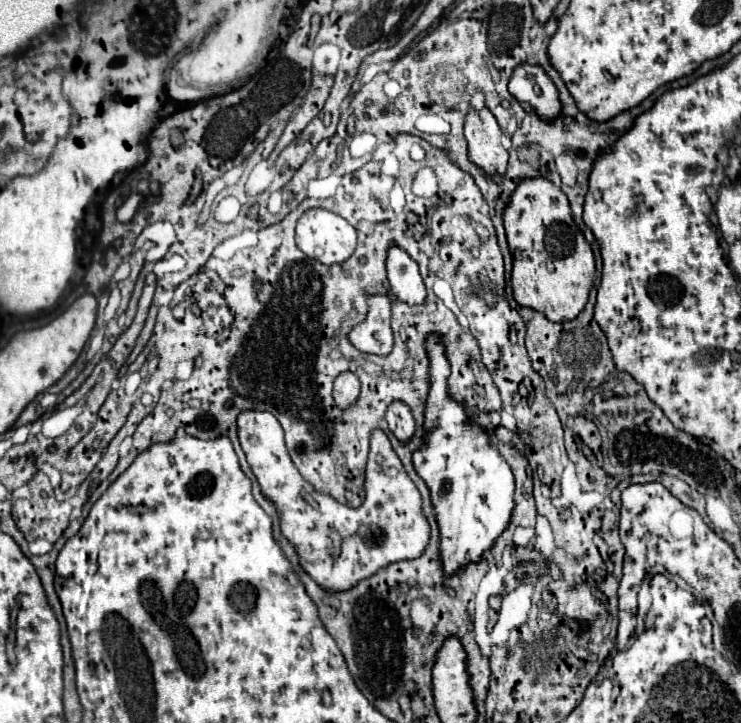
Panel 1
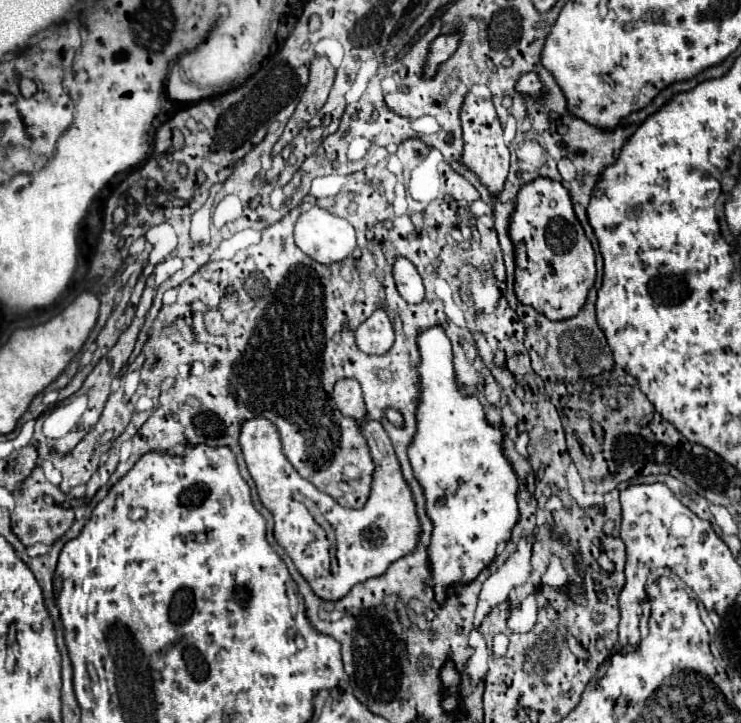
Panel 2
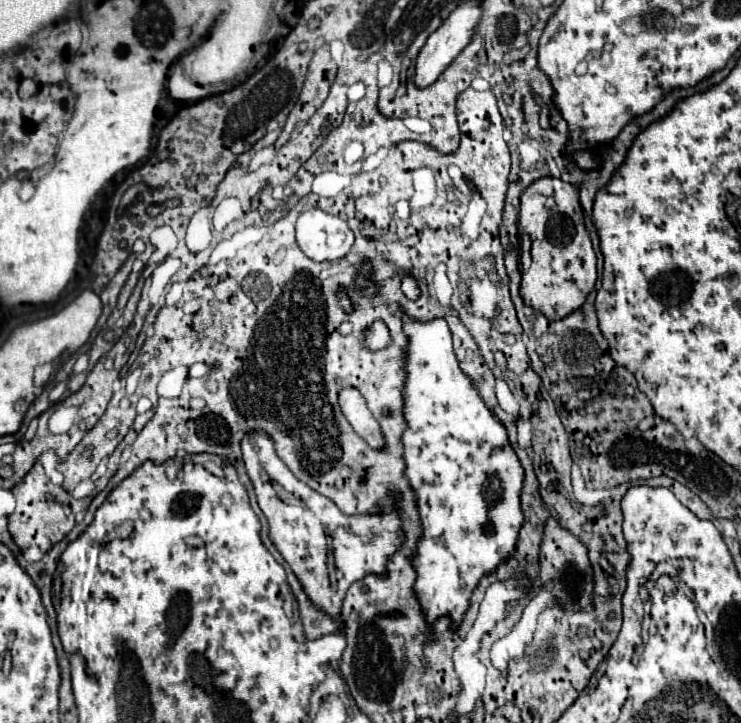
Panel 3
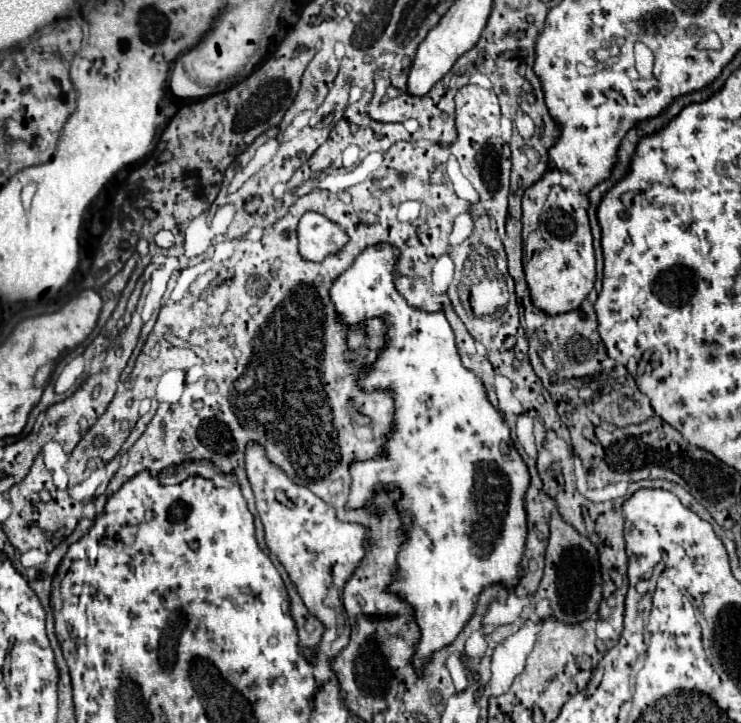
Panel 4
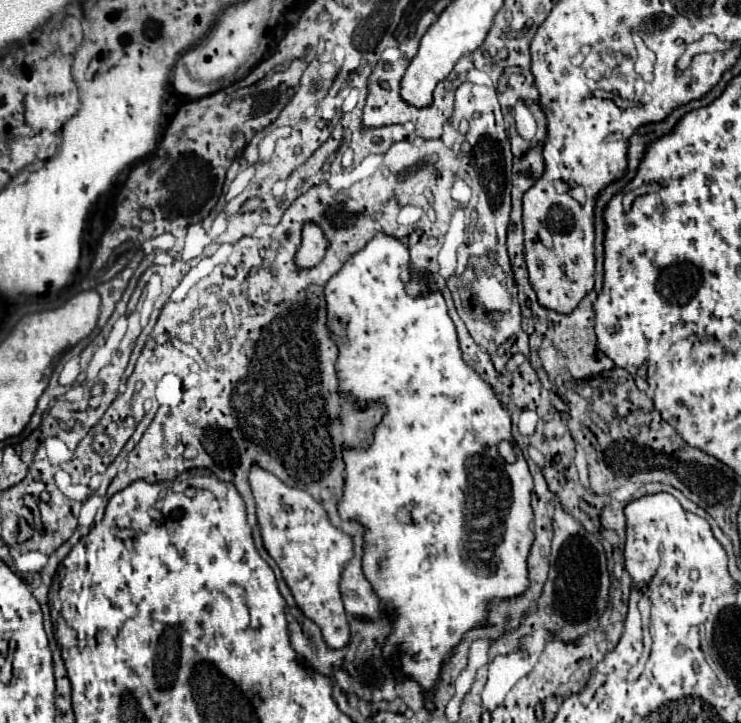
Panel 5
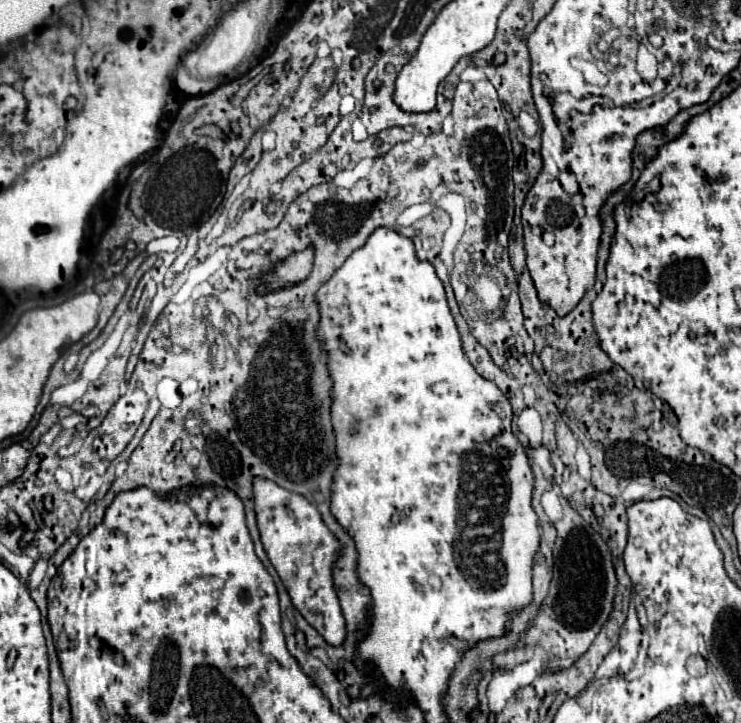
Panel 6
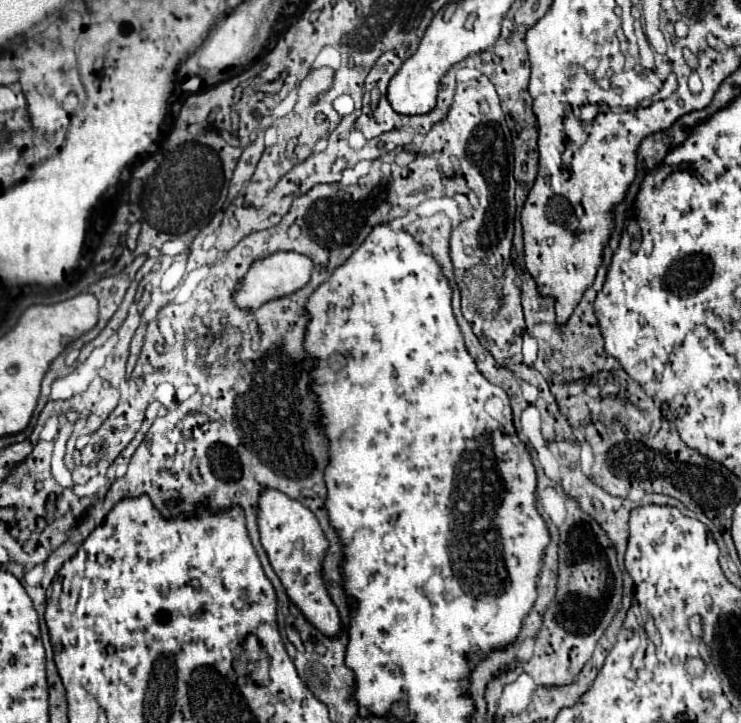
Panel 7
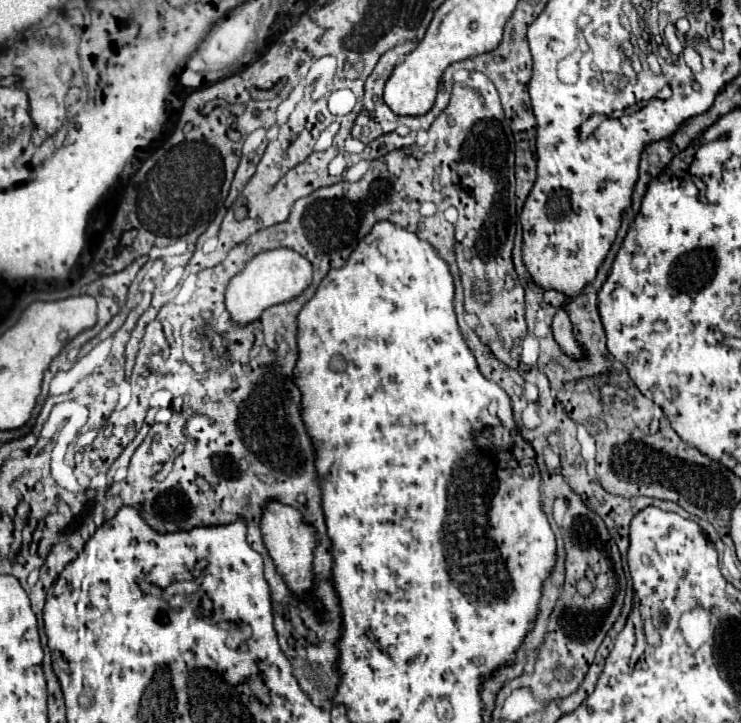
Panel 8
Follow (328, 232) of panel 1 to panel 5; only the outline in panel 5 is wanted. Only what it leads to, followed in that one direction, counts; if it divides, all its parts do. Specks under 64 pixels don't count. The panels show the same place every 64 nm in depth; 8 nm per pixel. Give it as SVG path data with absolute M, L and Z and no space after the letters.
M306 222L306 226L302 228L302 244L296 254L296 264L300 268L316 266L324 258L326 248L328 248L328 238L324 230L316 222Z

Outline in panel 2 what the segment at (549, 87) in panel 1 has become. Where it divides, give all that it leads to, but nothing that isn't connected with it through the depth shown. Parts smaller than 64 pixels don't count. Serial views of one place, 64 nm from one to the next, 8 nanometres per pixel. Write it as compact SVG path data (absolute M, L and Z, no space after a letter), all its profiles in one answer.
M536 72L522 74L516 82L516 90L524 96L530 96L530 98L542 98L544 96L544 84L540 82L540 76Z

